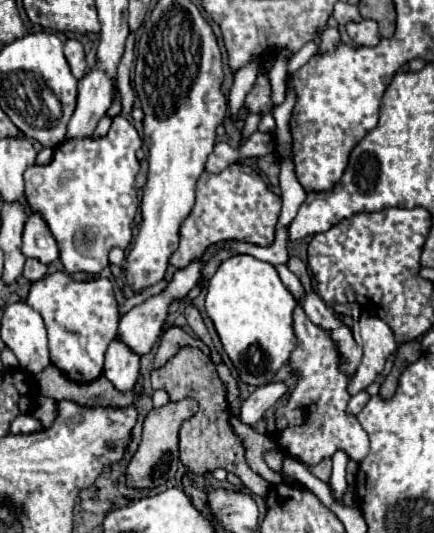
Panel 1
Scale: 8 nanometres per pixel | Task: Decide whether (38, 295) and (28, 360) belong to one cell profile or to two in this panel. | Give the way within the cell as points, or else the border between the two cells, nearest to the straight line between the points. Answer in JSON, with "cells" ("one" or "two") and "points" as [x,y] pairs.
{"cells":"two","points":[[26,302],[37,313],[41,314],[45,322],[52,364]]}

